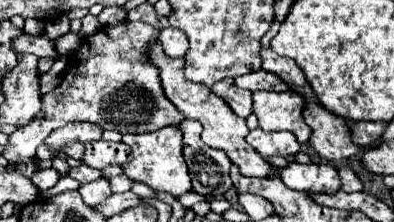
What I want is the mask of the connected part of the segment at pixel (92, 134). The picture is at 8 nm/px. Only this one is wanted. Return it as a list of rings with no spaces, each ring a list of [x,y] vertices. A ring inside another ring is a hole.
[[[67,123],[65,127],[59,127],[51,131],[51,135],[45,139],[45,145],[51,149],[65,149],[71,143],[87,143],[87,141],[97,141],[101,139],[103,129],[93,123]]]

